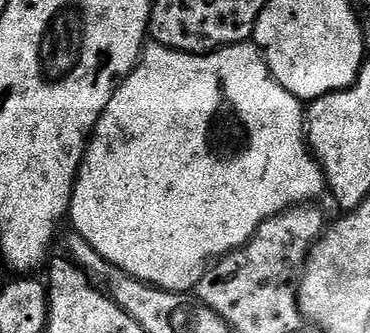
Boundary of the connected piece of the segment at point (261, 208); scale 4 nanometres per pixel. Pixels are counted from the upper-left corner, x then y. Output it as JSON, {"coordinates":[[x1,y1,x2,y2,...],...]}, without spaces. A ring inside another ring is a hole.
{"coordinates":[[146,45,140,62,115,92,115,96,111,96,111,104,107,104,103,116,97,121,97,127,93,129,93,137,85,149,85,158,73,189,72,213,77,213,85,221,83,233,91,248,95,248,95,252,99,252,99,256,111,264,123,268,129,277,138,278,161,290,180,294,192,291,212,263,246,246,268,218,274,218,292,206,316,203,317,197,326,193,325,174,309,149,305,132,306,113,301,99,287,92,287,88,273,79,273,73,256,45,224,46,212,54,184,54,166,46]]}

